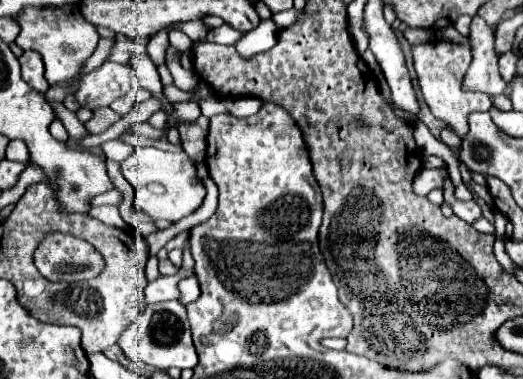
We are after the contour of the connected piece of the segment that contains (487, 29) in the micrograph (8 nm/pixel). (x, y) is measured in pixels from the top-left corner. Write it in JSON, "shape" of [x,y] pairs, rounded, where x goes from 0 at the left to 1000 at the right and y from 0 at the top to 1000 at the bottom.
{"shape":[[[922,42],[902,47],[895,106],[899,106],[906,153],[887,201],[883,237],[924,243],[933,253],[960,248],[967,232],[967,216],[960,211],[952,182],[954,148],[948,148],[948,132],[945,132],[945,84],[941,84],[941,69],[933,69]]]}

